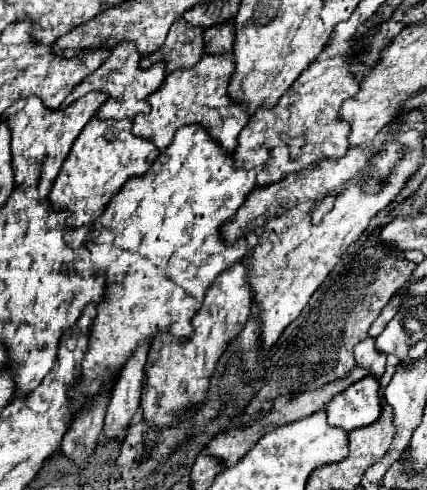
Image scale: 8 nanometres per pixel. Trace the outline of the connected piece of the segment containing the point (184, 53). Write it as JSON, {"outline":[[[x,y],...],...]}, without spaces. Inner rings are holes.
{"outline":[[[178,19],[170,27],[164,45],[156,51],[156,55],[152,55],[150,63],[154,59],[166,59],[168,73],[178,67],[192,67],[204,53],[202,33],[202,27],[192,27],[188,21]]]}

